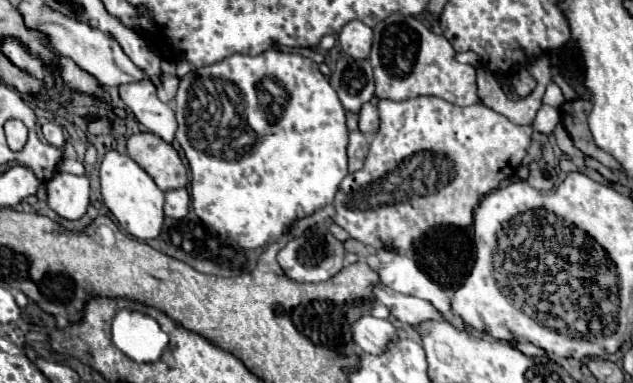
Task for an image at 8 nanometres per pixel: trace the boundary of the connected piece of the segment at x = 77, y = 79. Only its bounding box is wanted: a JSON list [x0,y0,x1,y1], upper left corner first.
[59,55,109,101]

